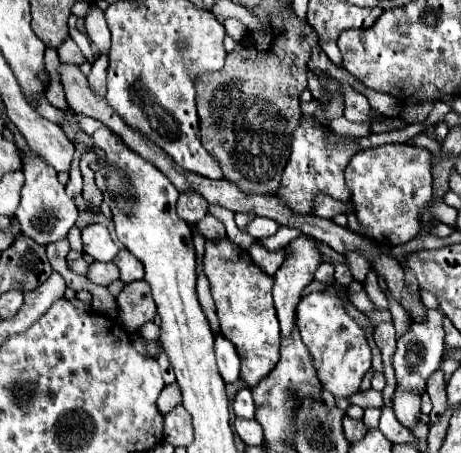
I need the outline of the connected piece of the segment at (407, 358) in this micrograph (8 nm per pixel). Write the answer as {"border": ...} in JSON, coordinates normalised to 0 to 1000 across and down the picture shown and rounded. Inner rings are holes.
{"border":[[[931,684],[926,689],[926,711],[918,715],[892,715],[892,728],[874,742],[861,746],[861,768],[852,781],[852,812],[857,812],[857,834],[861,834],[861,861],[896,865],[896,870],[918,870],[926,834],[957,808],[961,799],[961,693],[952,684]]]}

